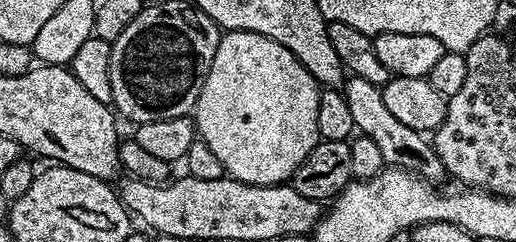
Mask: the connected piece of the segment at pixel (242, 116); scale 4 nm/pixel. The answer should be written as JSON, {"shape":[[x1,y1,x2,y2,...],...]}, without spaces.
{"shape":[[224,31,219,38,217,54,213,57,213,66,209,66,205,86,193,109,198,139,213,150,230,179,257,186,286,184,321,139,317,130,320,91,320,85,316,84,309,70,305,70,302,62,285,50,285,46,256,32]]}

